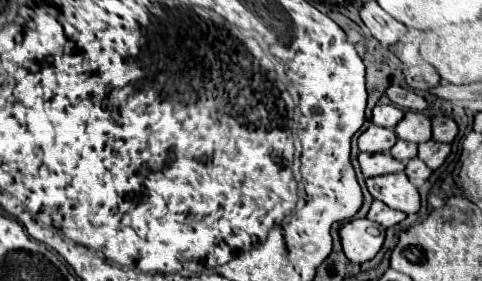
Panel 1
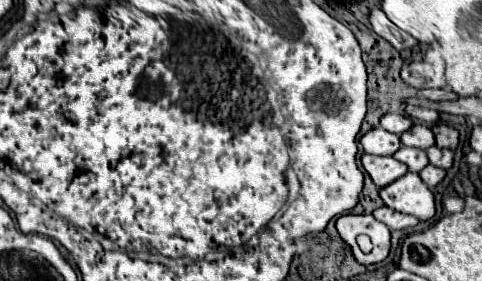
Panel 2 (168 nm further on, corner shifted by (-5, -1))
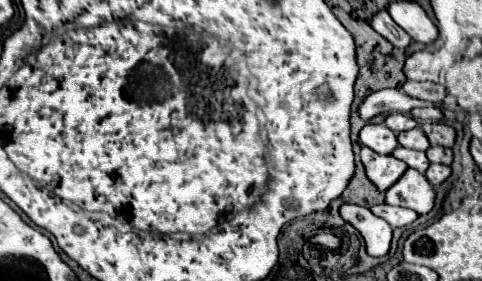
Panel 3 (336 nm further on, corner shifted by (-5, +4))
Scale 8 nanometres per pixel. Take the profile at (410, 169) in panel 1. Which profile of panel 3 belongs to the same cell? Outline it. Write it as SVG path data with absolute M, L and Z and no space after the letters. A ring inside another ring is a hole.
M430 164L430 168L426 170L426 178L432 186L438 186L442 184L448 176L450 176L452 168L450 166L444 166L444 164Z

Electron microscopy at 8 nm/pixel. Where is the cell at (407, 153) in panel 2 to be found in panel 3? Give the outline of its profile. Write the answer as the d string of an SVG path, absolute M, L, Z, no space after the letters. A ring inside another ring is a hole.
M398 146L392 154L398 156L400 160L404 160L408 166L412 166L412 168L418 170L418 172L426 172L426 168L428 168L428 164L430 164L428 158L426 158L426 154L424 154L424 152L418 152L418 150L408 150L408 148Z

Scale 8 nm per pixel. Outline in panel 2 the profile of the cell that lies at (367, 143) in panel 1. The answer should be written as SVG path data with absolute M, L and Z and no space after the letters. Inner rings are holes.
M382 127L368 131L360 139L360 143L362 143L364 151L370 155L394 155L400 149L400 137L384 131Z

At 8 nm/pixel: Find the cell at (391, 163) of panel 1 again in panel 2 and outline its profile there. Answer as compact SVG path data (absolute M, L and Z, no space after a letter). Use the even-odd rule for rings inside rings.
M364 155L362 157L362 165L368 171L368 175L372 177L374 185L378 189L394 183L396 179L400 179L402 175L408 173L408 167L400 161L396 161L394 157L376 157L376 155Z

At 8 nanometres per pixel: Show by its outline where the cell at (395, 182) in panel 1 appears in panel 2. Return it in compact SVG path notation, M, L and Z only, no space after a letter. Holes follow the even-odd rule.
M406 173L392 185L380 189L380 197L388 207L408 215L416 215L420 221L428 221L436 213L434 195L416 173Z

